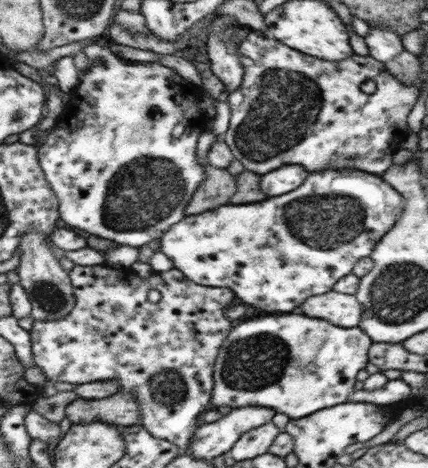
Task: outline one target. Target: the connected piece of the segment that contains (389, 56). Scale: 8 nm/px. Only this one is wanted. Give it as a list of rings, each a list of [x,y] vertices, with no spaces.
[[[371,27],[369,33],[364,36],[365,43],[371,55],[378,63],[383,65],[387,60],[393,60],[397,54],[404,51],[401,37],[397,32],[389,28]]]

